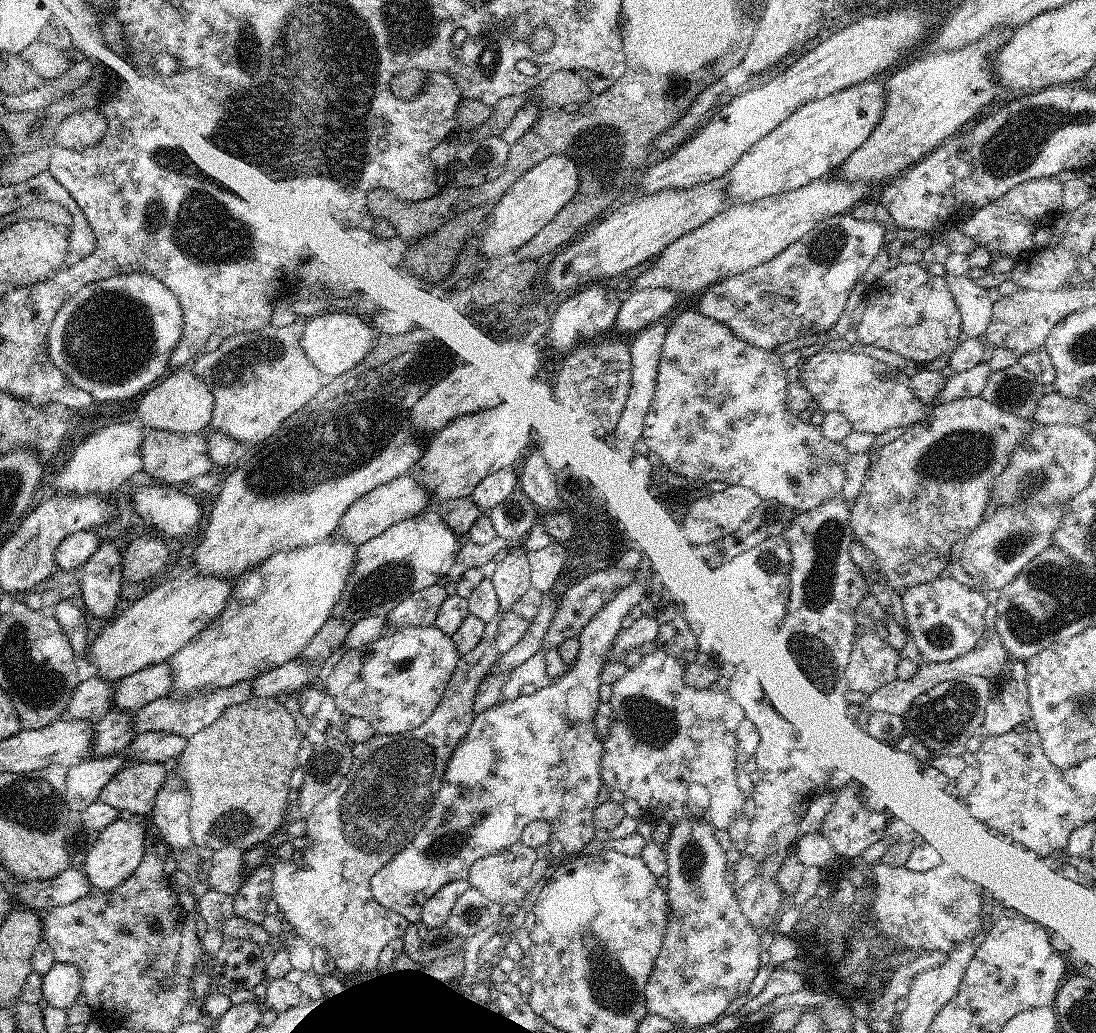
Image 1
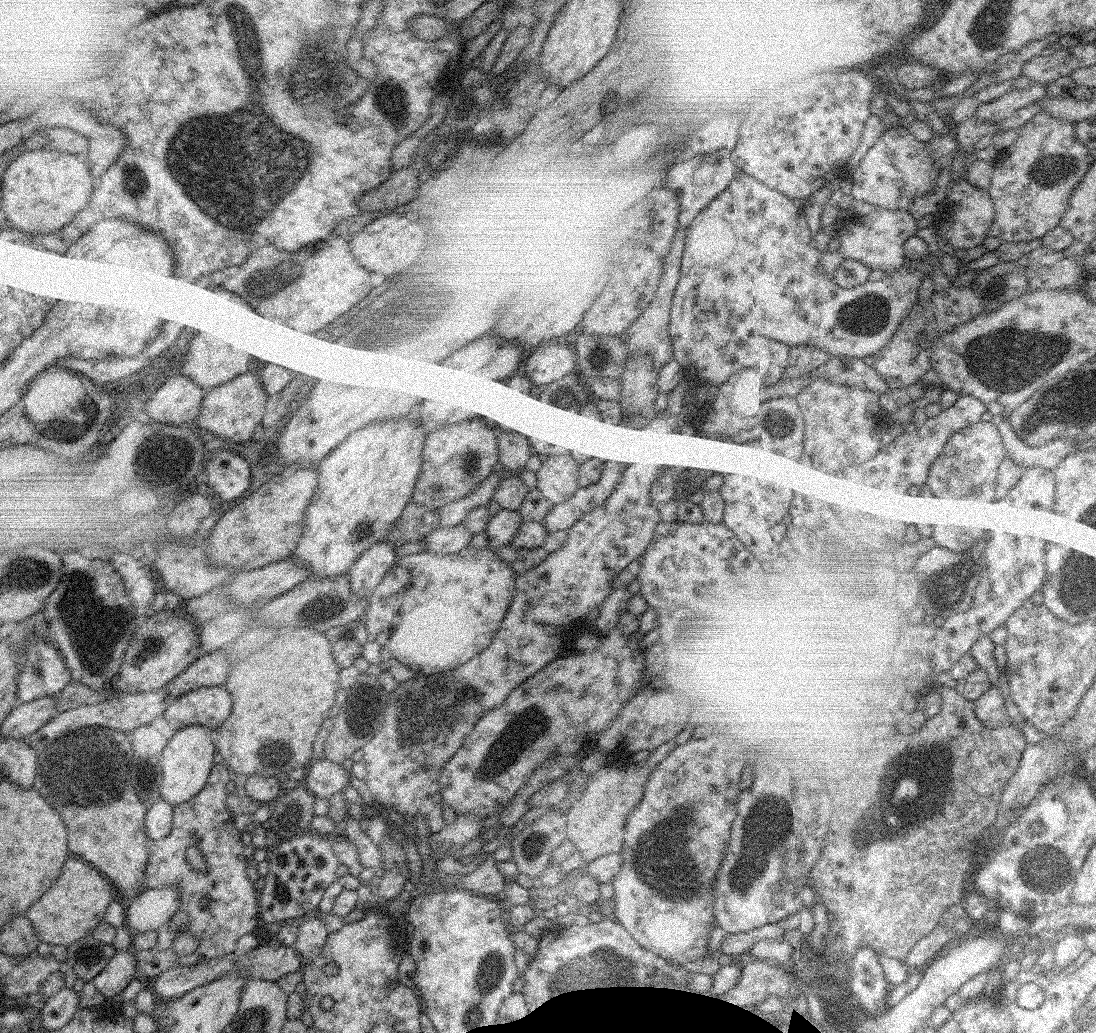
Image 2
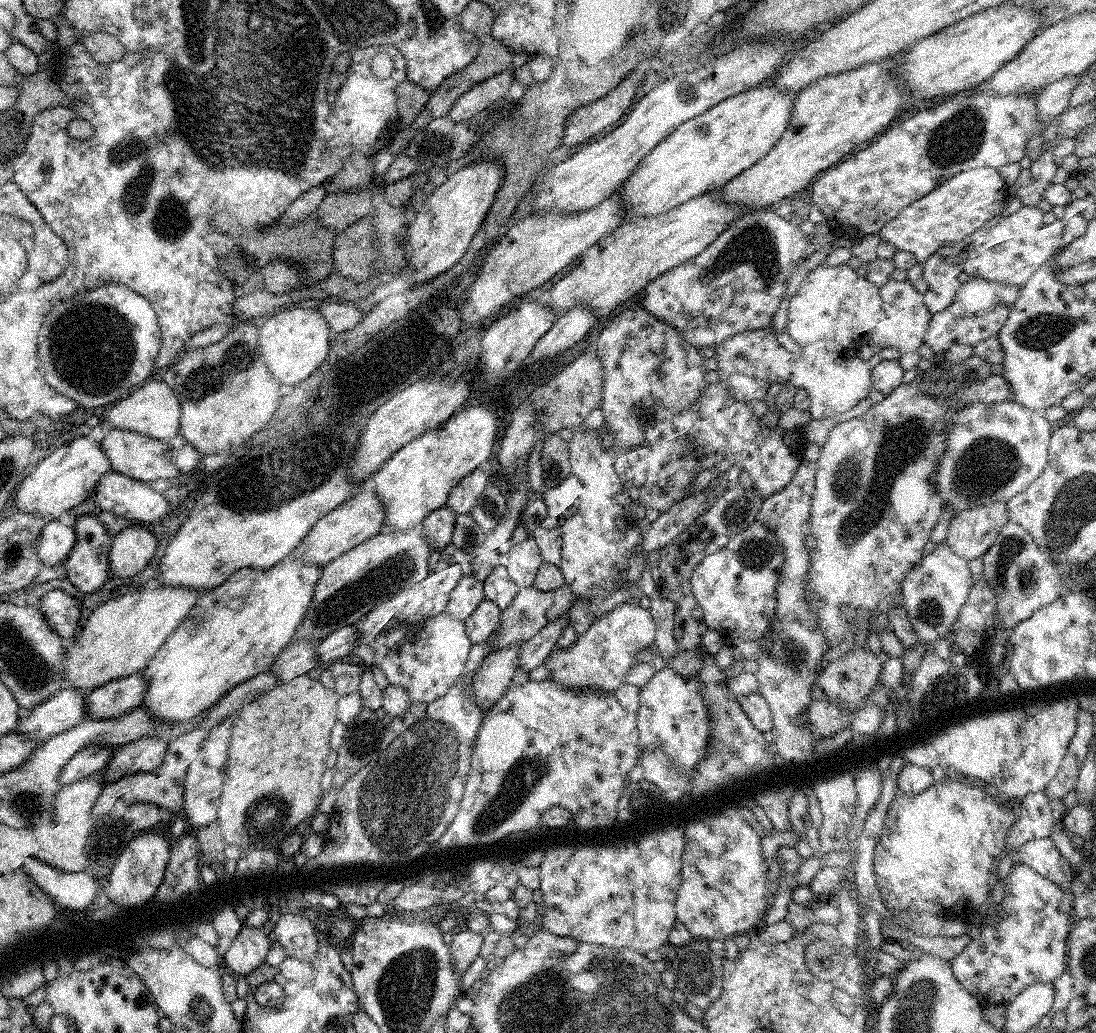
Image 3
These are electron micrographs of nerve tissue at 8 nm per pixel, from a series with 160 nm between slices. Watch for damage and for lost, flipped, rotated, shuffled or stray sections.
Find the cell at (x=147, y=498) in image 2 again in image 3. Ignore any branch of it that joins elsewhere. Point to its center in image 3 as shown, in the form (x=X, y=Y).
(x=59, y=540)

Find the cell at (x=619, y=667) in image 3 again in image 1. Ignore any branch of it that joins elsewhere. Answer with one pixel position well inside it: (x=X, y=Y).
(x=646, y=630)

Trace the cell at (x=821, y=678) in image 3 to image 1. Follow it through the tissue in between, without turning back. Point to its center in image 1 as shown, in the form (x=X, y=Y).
(x=873, y=661)

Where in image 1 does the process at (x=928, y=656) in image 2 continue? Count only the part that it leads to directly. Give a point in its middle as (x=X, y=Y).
(x=1010, y=707)

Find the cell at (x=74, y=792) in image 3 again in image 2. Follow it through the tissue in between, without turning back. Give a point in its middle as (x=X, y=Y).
(x=209, y=670)

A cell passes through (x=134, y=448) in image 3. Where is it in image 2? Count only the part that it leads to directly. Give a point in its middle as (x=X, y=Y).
(x=234, y=410)

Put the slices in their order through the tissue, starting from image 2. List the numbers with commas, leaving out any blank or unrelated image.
2, 1, 3

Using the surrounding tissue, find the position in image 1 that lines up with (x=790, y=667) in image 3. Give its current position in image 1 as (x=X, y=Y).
(x=809, y=666)

